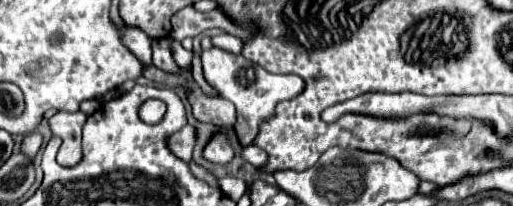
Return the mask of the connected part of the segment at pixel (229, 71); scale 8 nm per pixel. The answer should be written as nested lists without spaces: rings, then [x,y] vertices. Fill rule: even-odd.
[[[230,33],[212,37],[212,45],[214,45],[212,49],[202,51],[204,77],[220,93],[220,97],[234,103],[236,111],[238,111],[238,121],[234,125],[234,130],[239,142],[246,146],[253,145],[254,137],[258,133],[258,125],[262,123],[262,119],[272,117],[274,107],[280,101],[294,99],[294,95],[300,95],[302,87],[304,87],[304,81],[302,81],[302,77],[270,75],[262,67],[254,67],[254,63],[250,63],[242,55],[234,55],[234,53],[240,53],[242,39],[238,39],[238,37],[230,35]],[[220,49],[226,49],[226,51],[220,51]]]

